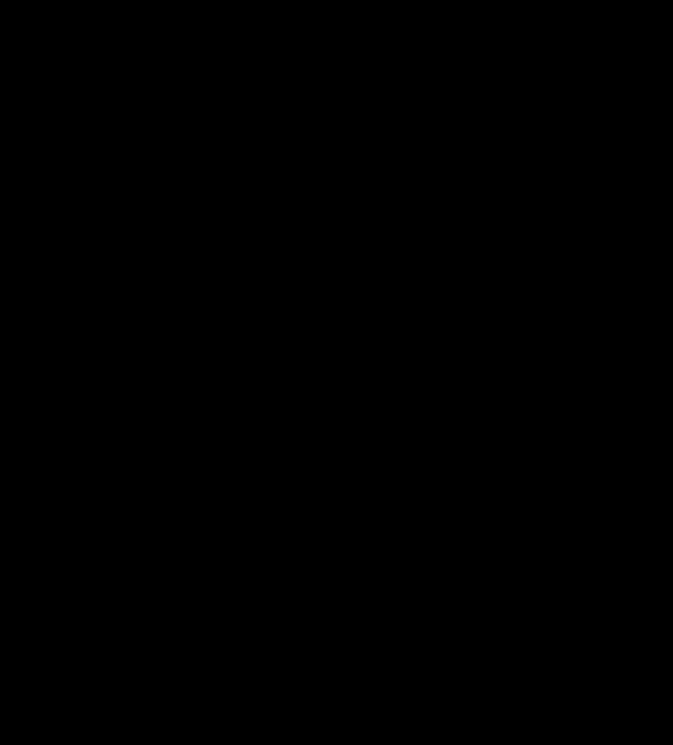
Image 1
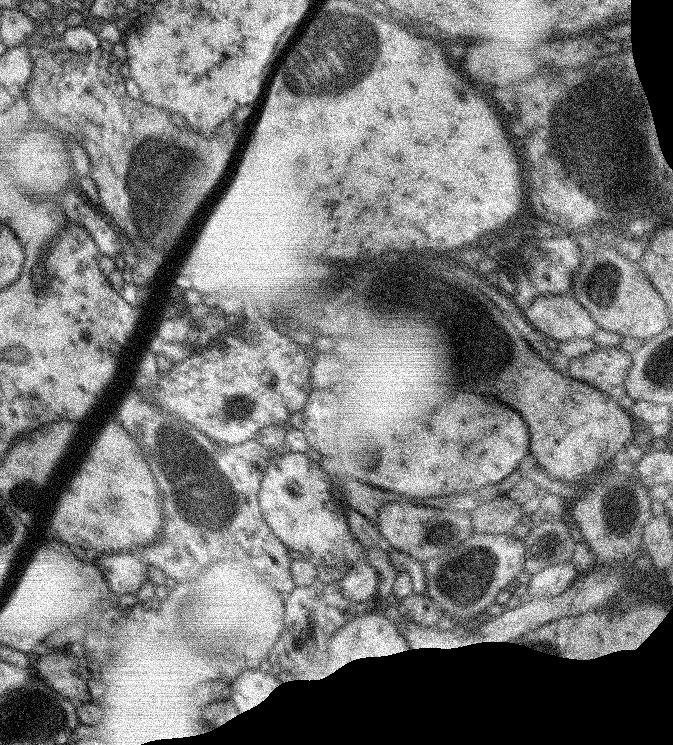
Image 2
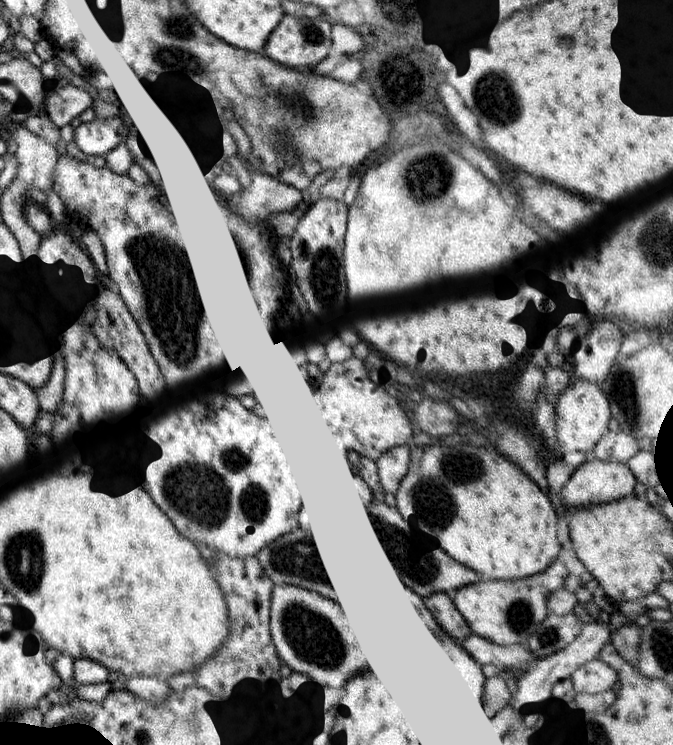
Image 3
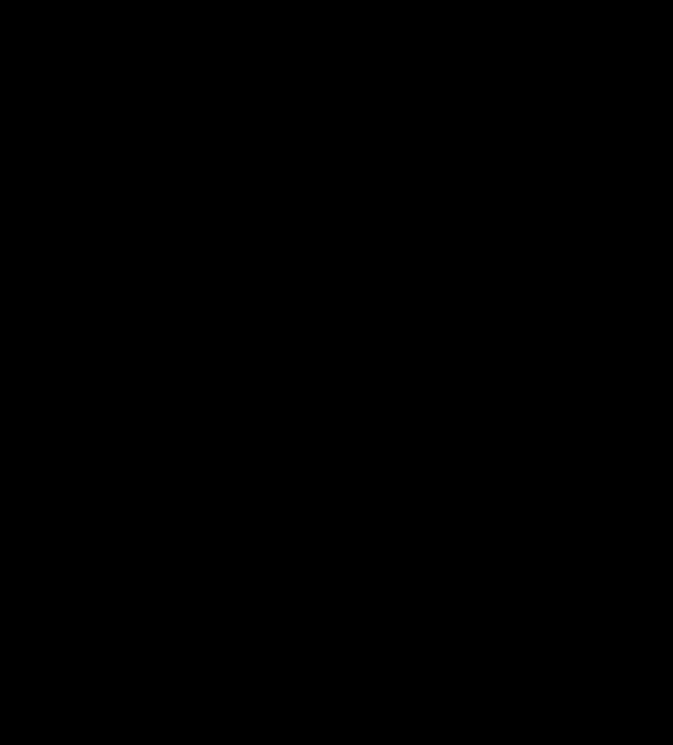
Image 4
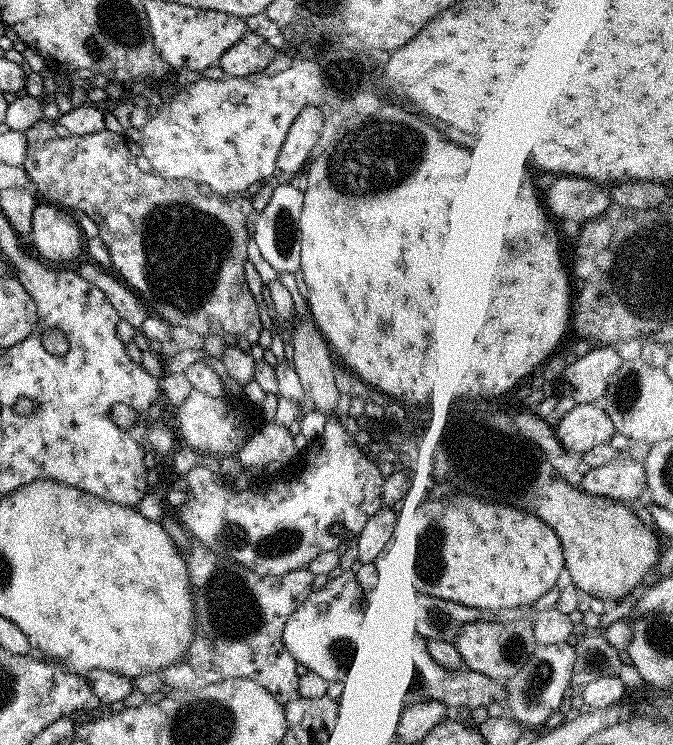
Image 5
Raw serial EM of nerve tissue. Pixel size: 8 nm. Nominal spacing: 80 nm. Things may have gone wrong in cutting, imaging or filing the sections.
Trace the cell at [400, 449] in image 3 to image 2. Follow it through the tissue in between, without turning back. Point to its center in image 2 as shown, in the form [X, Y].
[321, 416]

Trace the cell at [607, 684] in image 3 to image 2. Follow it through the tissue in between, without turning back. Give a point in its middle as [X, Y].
[552, 582]

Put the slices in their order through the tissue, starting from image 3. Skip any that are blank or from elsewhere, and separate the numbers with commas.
3, 5, 2

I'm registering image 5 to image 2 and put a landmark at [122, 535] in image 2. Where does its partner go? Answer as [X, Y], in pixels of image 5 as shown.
[129, 646]

